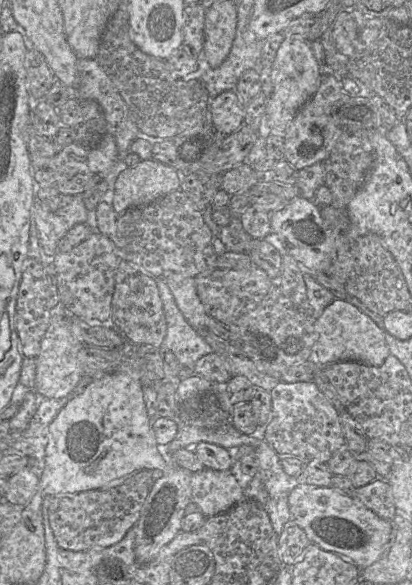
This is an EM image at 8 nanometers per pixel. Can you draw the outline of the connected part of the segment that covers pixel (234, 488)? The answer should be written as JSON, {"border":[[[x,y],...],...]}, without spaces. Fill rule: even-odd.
{"border":[[[203,469],[190,474],[191,501],[206,517],[223,513],[244,499],[235,471]]]}

